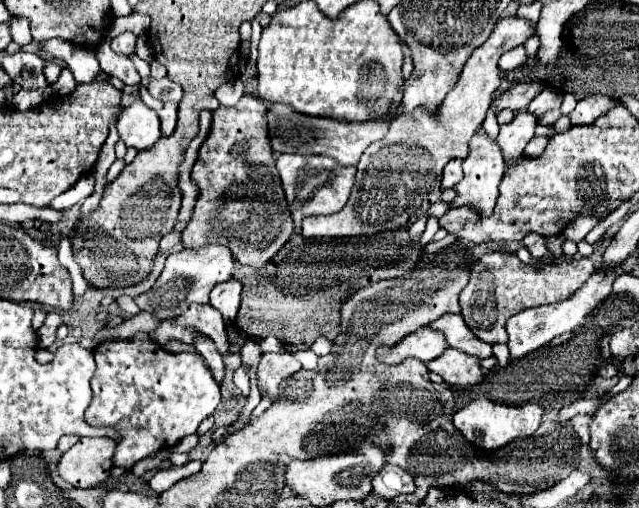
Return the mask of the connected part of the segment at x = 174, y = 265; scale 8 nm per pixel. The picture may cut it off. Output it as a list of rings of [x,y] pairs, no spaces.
[[[204,245],[198,249],[182,249],[166,259],[166,267],[154,287],[148,293],[138,295],[134,301],[142,311],[148,311],[160,319],[172,319],[188,311],[190,303],[208,303],[208,295],[214,285],[232,279],[234,273],[234,257],[232,251],[224,245]]]

